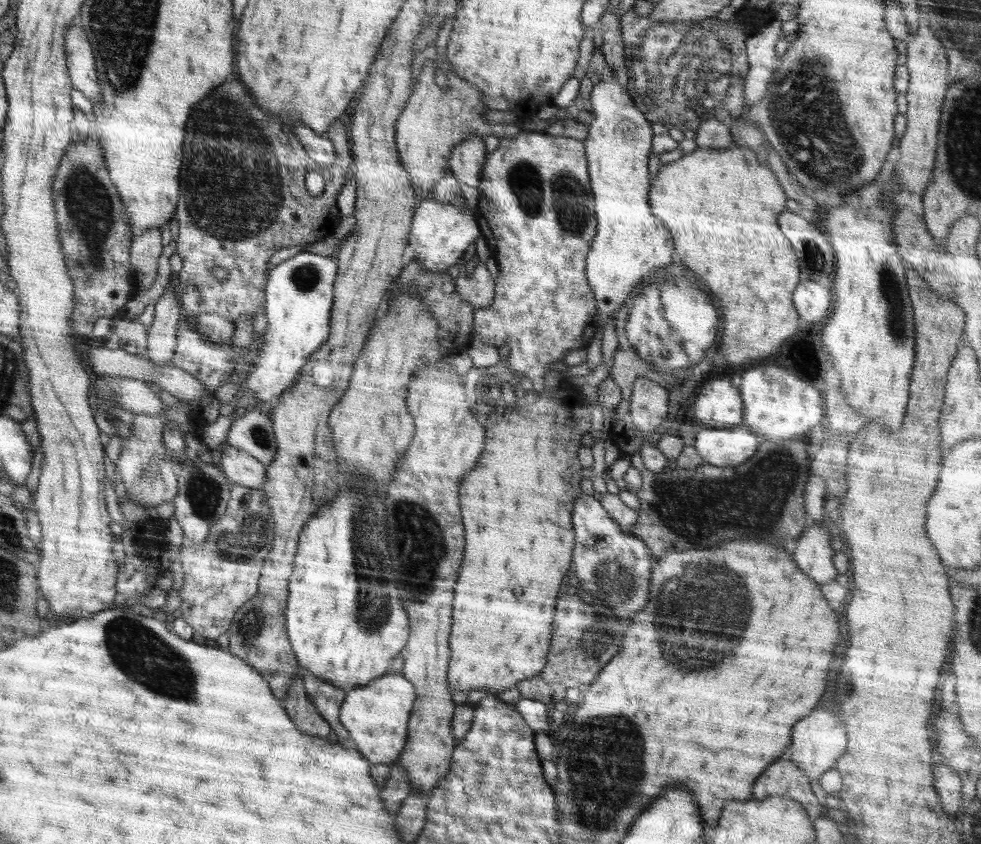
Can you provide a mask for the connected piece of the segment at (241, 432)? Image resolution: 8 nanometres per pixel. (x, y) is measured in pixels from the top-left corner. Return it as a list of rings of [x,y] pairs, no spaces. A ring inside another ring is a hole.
[[[267,408],[238,412],[230,425],[225,446],[245,450],[267,467],[277,451],[273,422]]]

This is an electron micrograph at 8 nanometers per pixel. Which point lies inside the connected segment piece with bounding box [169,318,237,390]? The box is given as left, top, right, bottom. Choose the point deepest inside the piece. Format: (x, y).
(210, 363)

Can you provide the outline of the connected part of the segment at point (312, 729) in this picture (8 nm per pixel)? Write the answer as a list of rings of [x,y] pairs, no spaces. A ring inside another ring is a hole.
[[[301,668],[301,677],[288,689],[284,704],[285,712],[302,732],[324,739],[327,734],[330,734],[331,726],[322,720],[316,708],[312,706],[312,701],[306,694],[302,676]]]

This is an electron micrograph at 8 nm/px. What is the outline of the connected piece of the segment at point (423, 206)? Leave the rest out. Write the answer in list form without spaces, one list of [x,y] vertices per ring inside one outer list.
[[[433,198],[419,200],[416,205],[409,245],[414,247],[416,259],[429,273],[438,273],[453,266],[467,248],[481,237],[474,211],[464,211],[452,204],[443,204]]]

